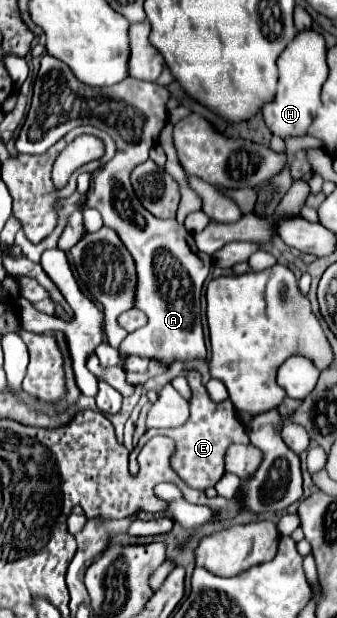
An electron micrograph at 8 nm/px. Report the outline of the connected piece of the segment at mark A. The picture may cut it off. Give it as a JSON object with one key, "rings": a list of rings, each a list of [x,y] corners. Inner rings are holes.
{"rings":[[[46,53],[34,81],[34,93],[26,121],[16,137],[16,151],[34,155],[38,153],[38,145],[46,145],[46,129],[68,129],[68,125],[86,123],[106,129],[116,141],[114,159],[92,173],[90,189],[86,193],[86,207],[98,209],[104,225],[112,227],[132,253],[138,271],[136,307],[148,315],[148,325],[130,333],[120,343],[118,353],[122,359],[124,353],[134,353],[172,365],[176,361],[196,361],[206,357],[200,317],[200,291],[210,273],[212,257],[192,249],[188,241],[192,235],[176,219],[158,219],[146,211],[128,183],[132,169],[144,163],[150,149],[156,145],[166,119],[166,101],[168,91],[162,85],[130,77],[112,87],[88,87],[74,77],[68,65]]]}

